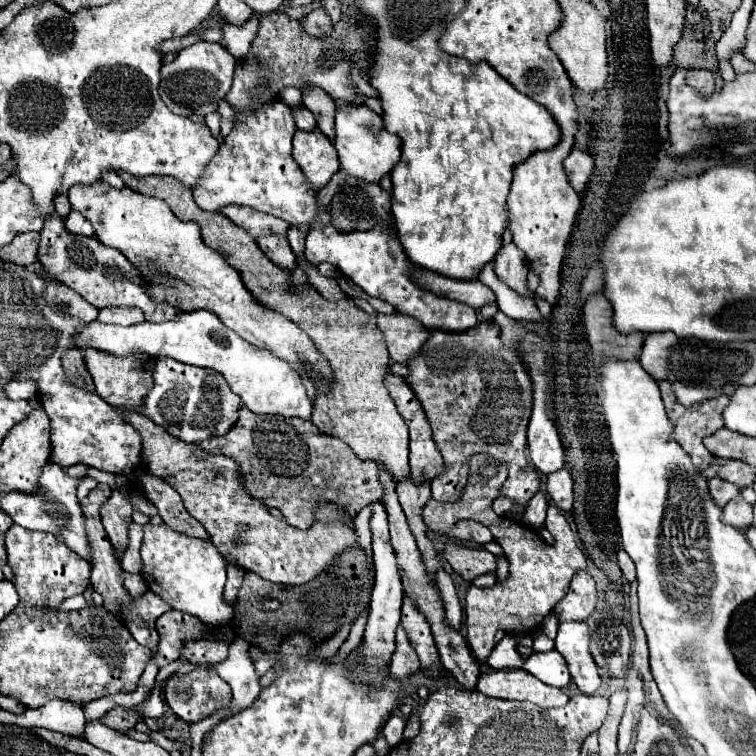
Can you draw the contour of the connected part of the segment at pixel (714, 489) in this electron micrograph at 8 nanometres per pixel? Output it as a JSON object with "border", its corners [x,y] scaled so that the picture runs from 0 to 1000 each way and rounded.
{"border":[[[944,630],[937,635],[937,643],[939,643],[939,653],[944,656],[944,664],[955,672],[958,667],[963,667],[968,659],[979,656],[979,646],[966,640],[963,635],[955,635],[952,630]]]}

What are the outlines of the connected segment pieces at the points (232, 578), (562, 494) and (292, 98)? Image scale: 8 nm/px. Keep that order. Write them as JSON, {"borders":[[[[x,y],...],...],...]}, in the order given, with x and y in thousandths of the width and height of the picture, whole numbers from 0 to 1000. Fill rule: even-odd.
{"borders":[[[[302,746],[302,770],[296,778],[296,794],[302,799],[312,796],[312,786],[315,786],[315,778],[320,772],[320,765],[323,765],[323,754],[310,749],[310,746]]],[[[741,619],[738,624],[725,627],[725,653],[730,659],[730,664],[741,672],[741,675],[754,675],[757,672],[757,630],[749,619]]],[[[378,116],[372,123],[372,132],[384,142],[399,140],[399,123],[392,116]]]]}

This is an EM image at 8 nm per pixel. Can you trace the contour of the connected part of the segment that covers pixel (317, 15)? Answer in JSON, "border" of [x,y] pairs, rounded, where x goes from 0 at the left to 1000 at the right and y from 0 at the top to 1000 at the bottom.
{"border":[[[421,11],[421,13],[413,13],[405,24],[399,24],[399,34],[415,48],[431,48],[439,37],[439,29],[437,29],[437,21],[431,19],[431,13]]]}

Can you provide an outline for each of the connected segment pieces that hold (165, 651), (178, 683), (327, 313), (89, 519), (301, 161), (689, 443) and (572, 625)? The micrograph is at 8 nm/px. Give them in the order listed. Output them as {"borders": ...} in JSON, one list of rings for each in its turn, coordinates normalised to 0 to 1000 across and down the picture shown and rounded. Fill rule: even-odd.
{"borders":[[[[235,807],[217,810],[206,820],[206,833],[212,839],[209,862],[204,865],[204,878],[209,884],[222,881],[225,876],[235,873],[243,844],[265,844],[265,841],[275,839],[275,831],[267,823],[262,823],[259,815]],[[238,841],[241,841],[241,847],[238,847]]],[[[262,881],[251,892],[225,894],[217,907],[217,923],[233,947],[238,947],[241,952],[254,958],[254,955],[262,955],[262,952],[283,944],[288,937],[304,931],[307,913],[283,886],[278,886],[272,881]]],[[[156,228],[169,249],[214,262],[233,288],[254,291],[265,296],[267,317],[280,331],[291,333],[299,347],[317,360],[323,378],[331,389],[352,407],[370,413],[399,439],[410,444],[418,463],[434,476],[439,489],[439,503],[426,503],[418,492],[407,492],[415,513],[418,529],[413,542],[413,558],[423,571],[452,579],[476,608],[497,608],[505,611],[521,635],[532,635],[542,627],[540,619],[540,566],[532,550],[524,542],[521,529],[516,526],[508,511],[508,495],[516,479],[511,455],[505,450],[505,439],[497,434],[495,418],[479,413],[468,405],[463,394],[434,399],[429,397],[407,373],[386,381],[386,357],[365,352],[336,320],[336,315],[317,299],[312,299],[304,288],[291,280],[272,280],[257,270],[254,251],[235,238],[225,238],[225,233],[196,233],[188,238],[177,238],[175,233]]],[[[140,640],[124,646],[108,664],[108,677],[111,677],[111,685],[114,685],[114,706],[116,714],[119,714],[119,722],[122,722],[122,775],[127,783],[132,783],[138,788],[138,802],[146,804],[146,810],[156,817],[159,815],[159,799],[164,799],[172,788],[167,786],[167,778],[161,775],[161,765],[159,765],[159,746],[153,743],[151,733],[148,733],[148,721],[144,716],[144,712],[139,704],[139,700],[135,698],[135,685],[132,685],[132,672],[135,667],[146,659],[146,646]]],[[[421,169],[413,175],[394,172],[389,177],[386,206],[415,254],[426,251],[450,222],[442,190]]],[[[873,505],[873,516],[876,516],[876,529],[878,529],[878,534],[881,534],[881,545],[884,545],[884,550],[886,550],[886,558],[892,561],[892,571],[889,571],[886,579],[894,582],[897,587],[902,587],[902,593],[907,593],[907,598],[915,603],[915,611],[918,611],[923,619],[926,619],[929,614],[939,614],[939,611],[944,611],[944,603],[931,593],[929,579],[944,574],[947,569],[952,569],[952,566],[958,563],[958,558],[955,558],[955,542],[963,537],[966,526],[955,521],[955,524],[944,526],[944,529],[934,529],[934,532],[929,532],[926,537],[905,540],[902,534],[894,532],[892,519],[889,519],[889,513],[886,513],[884,505]]],[[[743,823],[735,841],[735,860],[746,868],[759,905],[772,918],[786,918],[794,907],[788,876],[780,865],[780,833],[770,823]]]]}

